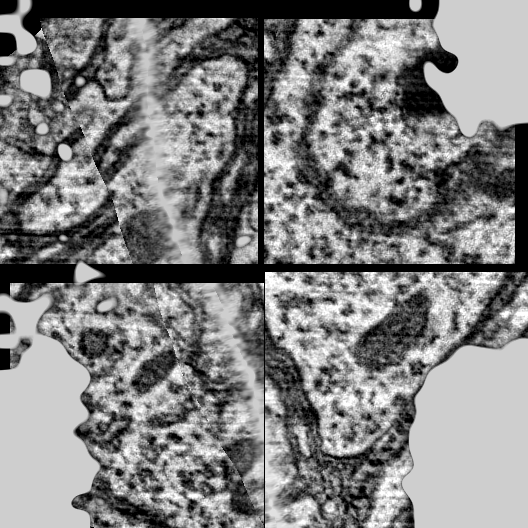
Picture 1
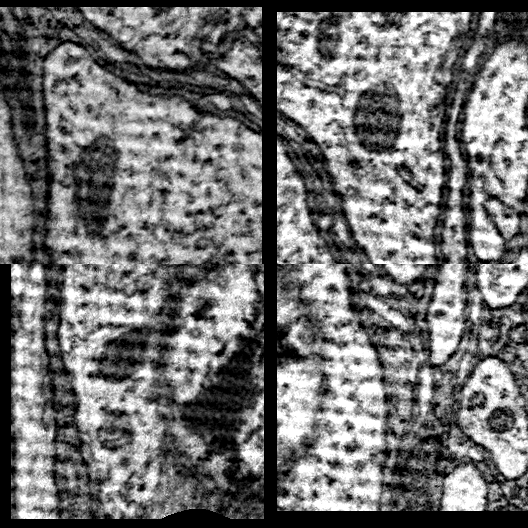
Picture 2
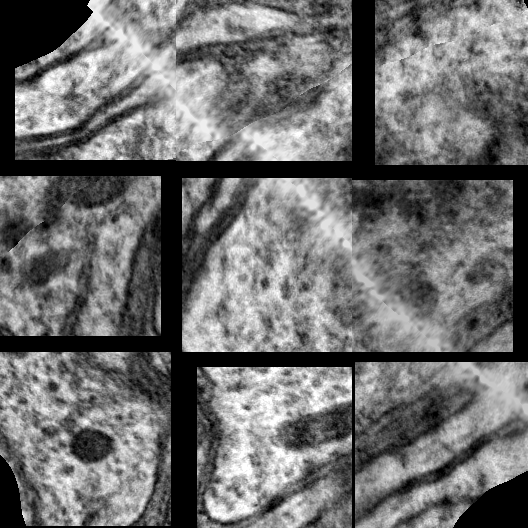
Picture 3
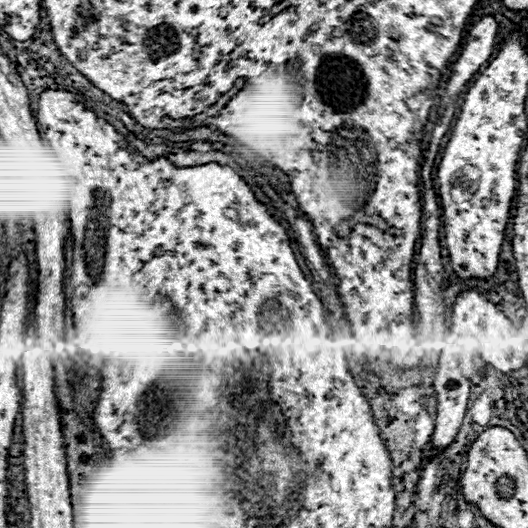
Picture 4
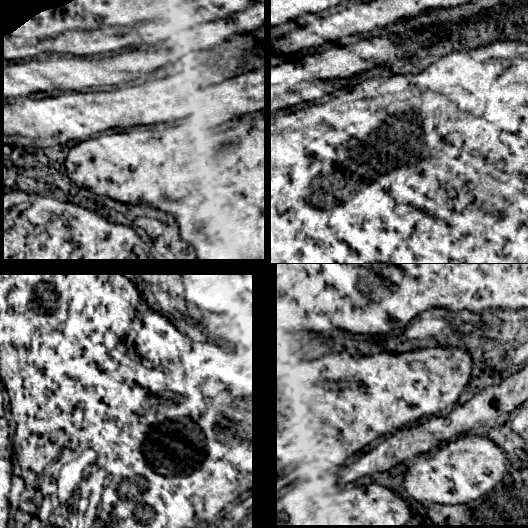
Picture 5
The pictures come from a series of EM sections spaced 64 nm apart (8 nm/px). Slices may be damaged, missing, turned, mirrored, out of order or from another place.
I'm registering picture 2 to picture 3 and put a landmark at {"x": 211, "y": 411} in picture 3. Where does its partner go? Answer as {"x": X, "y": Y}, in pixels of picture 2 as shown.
{"x": 166, "y": 102}

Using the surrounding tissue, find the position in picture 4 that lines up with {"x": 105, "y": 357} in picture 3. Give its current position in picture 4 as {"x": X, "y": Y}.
{"x": 230, "y": 101}

